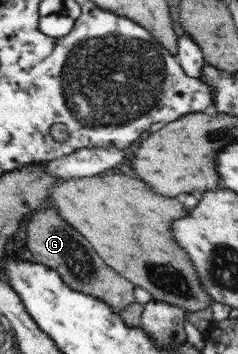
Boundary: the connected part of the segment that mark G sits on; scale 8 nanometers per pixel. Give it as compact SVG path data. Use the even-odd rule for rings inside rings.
M55 210L31 214L28 220L31 220L31 222L25 224L26 244L31 251L33 261L43 263L43 265L56 270L63 282L70 286L72 290L97 298L108 305L113 312L120 313L121 310L136 302L134 296L136 285L107 266L97 256L97 252L91 248L91 244L83 236L79 236L71 226L67 226L55 214Z

